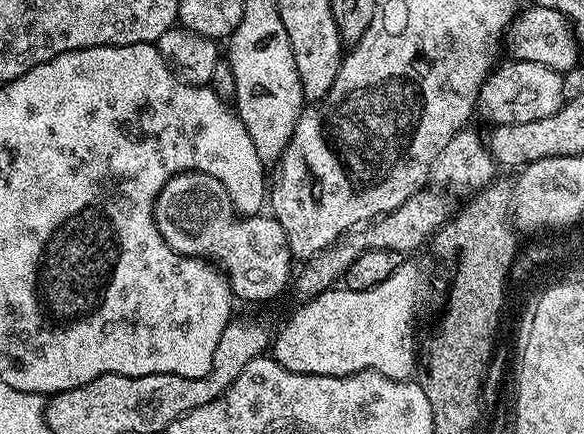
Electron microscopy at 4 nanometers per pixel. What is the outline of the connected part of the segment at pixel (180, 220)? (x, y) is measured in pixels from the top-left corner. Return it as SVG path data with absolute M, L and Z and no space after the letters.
M184 172L171 178L157 196L153 221L171 250L180 256L210 261L220 268L238 301L269 300L288 284L290 287L295 257L283 226L269 214L238 216L229 191L211 174Z

